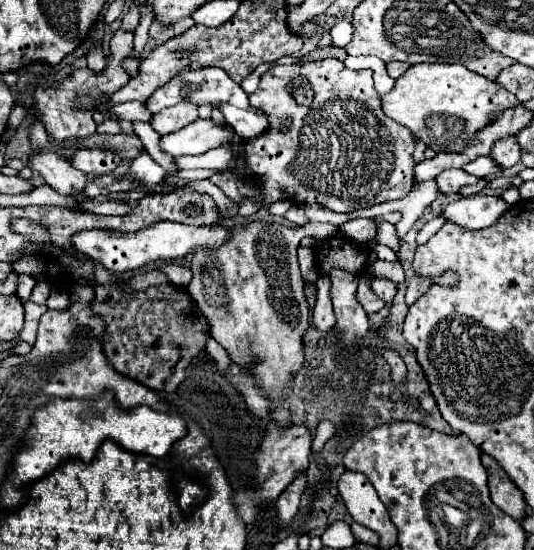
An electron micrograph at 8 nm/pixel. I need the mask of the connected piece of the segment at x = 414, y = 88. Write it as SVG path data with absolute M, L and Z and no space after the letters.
M410 65L394 83L392 91L380 97L382 111L408 127L434 153L460 153L474 139L476 131L492 123L500 111L516 107L516 95L498 83L476 75L460 65Z

